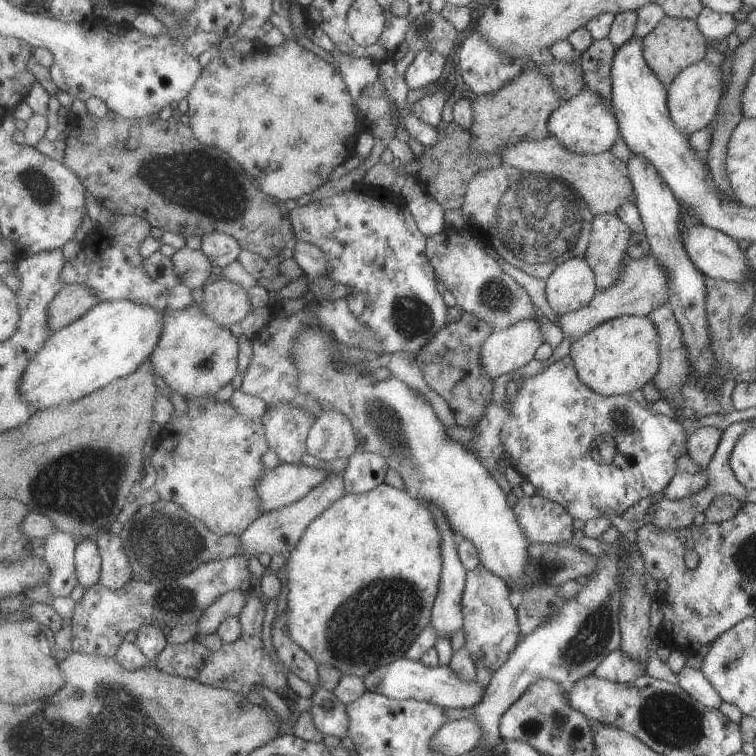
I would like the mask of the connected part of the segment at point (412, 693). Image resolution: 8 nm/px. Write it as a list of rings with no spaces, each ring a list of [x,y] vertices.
[[[407,657],[400,658],[389,666],[373,671],[365,680],[369,692],[376,692],[376,694],[399,700],[413,699],[430,702],[436,706],[444,707],[445,710],[473,708],[482,702],[482,698],[486,694],[486,688],[483,689],[479,685],[476,677],[474,680],[466,682],[450,666],[425,666],[424,663]]]

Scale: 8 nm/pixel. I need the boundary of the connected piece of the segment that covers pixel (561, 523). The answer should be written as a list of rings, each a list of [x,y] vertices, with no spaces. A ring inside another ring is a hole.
[[[538,495],[525,496],[518,500],[513,510],[531,543],[556,545],[574,542],[574,520],[556,502]]]

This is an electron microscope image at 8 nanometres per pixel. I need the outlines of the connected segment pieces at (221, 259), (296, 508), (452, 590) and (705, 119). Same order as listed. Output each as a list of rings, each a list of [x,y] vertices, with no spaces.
[[[214,232],[203,238],[203,248],[215,266],[226,268],[232,262],[240,261],[245,251],[242,244],[231,235]]]
[[[336,473],[330,476],[330,480],[326,480],[318,488],[314,488],[303,500],[285,508],[264,513],[257,522],[254,522],[253,526],[250,526],[249,530],[246,530],[245,534],[240,534],[240,540],[246,548],[244,555],[258,557],[262,553],[267,553],[271,556],[282,554],[291,558],[294,550],[302,543],[302,538],[310,529],[312,522],[348,494],[344,473]]]
[[[418,498],[424,502],[426,510],[432,512],[434,519],[437,522],[438,530],[441,531],[441,556],[442,556],[442,573],[440,593],[437,595],[437,601],[434,602],[434,609],[431,624],[438,634],[438,638],[450,638],[452,634],[458,633],[458,630],[463,630],[465,623],[464,612],[462,611],[462,598],[464,597],[466,568],[462,565],[458,555],[458,535],[454,531],[453,524],[446,518],[445,511],[442,506],[438,506],[436,502],[428,502],[426,498]]]
[[[700,60],[700,62],[694,62],[691,66],[684,68],[667,88],[668,111],[674,125],[688,137],[694,132],[706,130],[718,113],[724,90],[724,76],[722,76],[720,66],[707,60]]]

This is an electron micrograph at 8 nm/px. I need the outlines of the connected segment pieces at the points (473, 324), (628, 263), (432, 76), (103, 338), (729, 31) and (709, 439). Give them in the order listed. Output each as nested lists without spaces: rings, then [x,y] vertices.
[[[463,312],[460,320],[446,325],[416,356],[424,381],[441,399],[446,400],[458,427],[474,429],[482,418],[488,402],[493,400],[494,380],[486,376],[480,364],[482,342],[492,332],[486,322],[480,322],[470,312]]]
[[[652,253],[640,258],[640,260],[634,260],[628,255],[622,260],[618,282],[614,282],[614,286],[610,286],[606,290],[598,290],[588,306],[561,315],[558,326],[562,329],[562,334],[569,337],[570,342],[574,342],[578,341],[578,338],[586,336],[596,326],[600,326],[604,322],[610,322],[614,318],[626,315],[645,316],[652,312],[654,308],[667,303],[668,280],[666,280],[666,272],[662,272],[662,266],[660,266],[658,258],[654,258]]]
[[[420,50],[407,70],[409,86],[412,89],[422,89],[436,83],[444,72],[447,59],[440,52]]]
[[[134,300],[101,302],[86,317],[56,331],[46,342],[46,348],[30,362],[30,368],[26,370],[22,394],[29,402],[34,402],[39,410],[61,406],[64,402],[82,401],[90,394],[138,372],[140,366],[145,365],[157,352],[165,328],[166,313],[156,310],[156,306]]]
[[[707,7],[698,14],[695,22],[710,45],[715,41],[729,40],[738,26],[732,14],[714,12]]]
[[[715,427],[698,428],[690,434],[686,444],[686,454],[702,468],[707,468],[715,456],[722,437],[722,431]]]

